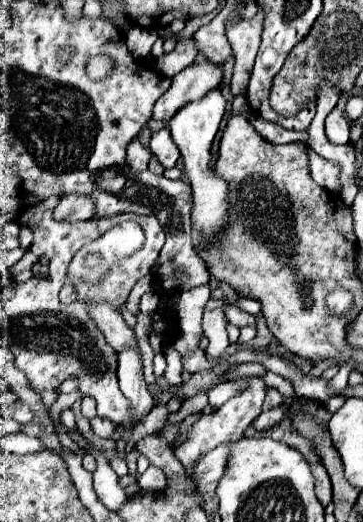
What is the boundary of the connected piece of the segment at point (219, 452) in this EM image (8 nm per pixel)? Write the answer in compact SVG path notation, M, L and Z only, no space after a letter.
M219 445L211 453L203 455L201 461L193 469L195 481L199 485L207 485L207 483L219 481L219 477L223 477L223 473L225 473L227 459L229 459L229 445Z

